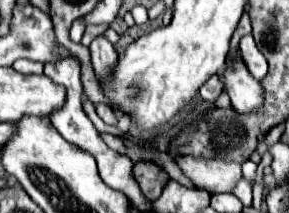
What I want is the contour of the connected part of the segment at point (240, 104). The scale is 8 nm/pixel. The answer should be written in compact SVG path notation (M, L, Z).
M241 58L237 60L233 70L229 70L229 66L225 68L225 84L235 112L251 114L259 110L259 106L263 106L263 86L255 78L251 78Z

